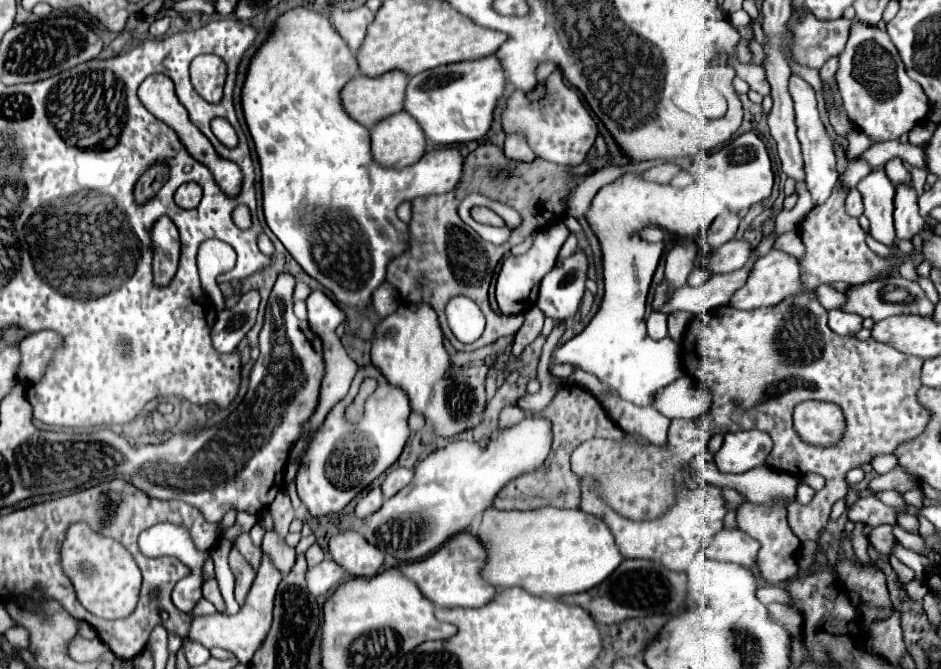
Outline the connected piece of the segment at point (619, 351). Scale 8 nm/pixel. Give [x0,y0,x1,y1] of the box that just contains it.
[554,172,684,406]

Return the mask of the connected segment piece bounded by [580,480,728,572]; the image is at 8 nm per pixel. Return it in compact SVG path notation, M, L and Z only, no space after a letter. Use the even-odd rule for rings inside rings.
M584 480L580 510L594 514L596 518L604 520L604 524L608 524L610 532L616 534L616 544L620 548L620 554L624 558L658 560L660 564L664 564L668 570L674 570L674 572L686 570L694 554L700 550L698 544L702 540L710 540L716 532L722 530L722 518L728 512L720 488L712 484L704 484L696 492L686 490L686 488L680 490L676 506L668 510L662 518L650 520L650 522L634 522L634 520L622 518L620 514L612 512L612 508L608 508L606 502L600 500L590 488L592 488L592 480Z

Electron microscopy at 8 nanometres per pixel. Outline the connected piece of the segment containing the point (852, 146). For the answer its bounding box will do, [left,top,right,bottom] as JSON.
[846,130,872,160]

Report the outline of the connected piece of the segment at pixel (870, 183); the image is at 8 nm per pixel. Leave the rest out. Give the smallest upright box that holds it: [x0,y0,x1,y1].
[856,172,896,248]

